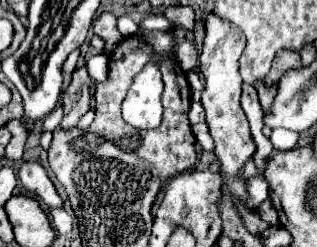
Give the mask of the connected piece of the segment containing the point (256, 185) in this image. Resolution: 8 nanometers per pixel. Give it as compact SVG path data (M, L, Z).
M265 176L249 178L247 180L247 190L249 190L249 200L247 200L249 210L255 210L263 200L269 198L269 182L265 180Z

